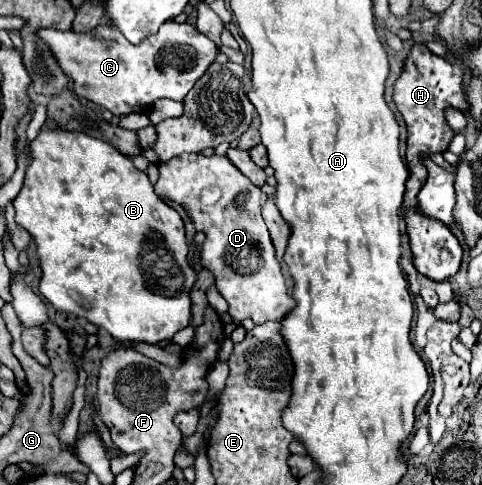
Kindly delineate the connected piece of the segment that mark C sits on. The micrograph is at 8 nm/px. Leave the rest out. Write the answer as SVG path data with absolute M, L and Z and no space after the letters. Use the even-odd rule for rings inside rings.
M166 21L158 29L158 33L148 35L140 45L128 43L126 37L108 23L100 23L98 27L84 33L42 29L38 35L44 43L50 45L62 71L72 77L74 93L108 109L110 113L114 113L114 117L120 117L122 113L144 113L156 99L172 99L182 103L186 93L206 73L206 69L220 53L220 47L212 39L198 33L196 27L192 27L190 23L178 21ZM164 49L188 53L188 57L194 59L192 69L158 65L160 53Z

